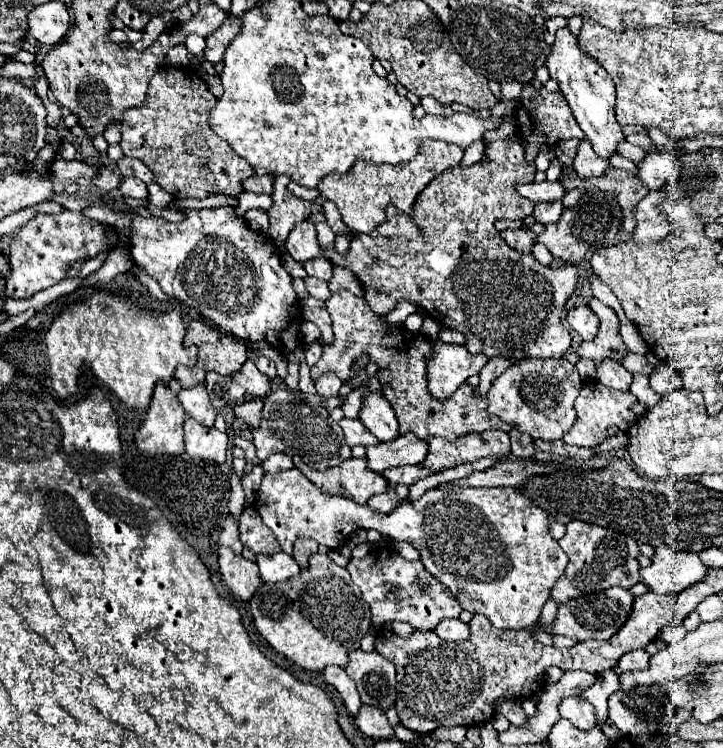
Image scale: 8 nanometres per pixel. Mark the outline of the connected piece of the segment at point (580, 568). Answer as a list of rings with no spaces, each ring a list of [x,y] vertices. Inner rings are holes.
[[[571,521],[567,525],[567,531],[563,539],[557,541],[559,547],[567,553],[569,563],[565,573],[559,577],[559,581],[551,589],[551,599],[557,605],[563,605],[575,597],[581,597],[583,593],[597,593],[611,585],[619,587],[633,587],[641,581],[639,575],[639,545],[629,535],[617,533],[607,527],[599,527],[585,521]]]

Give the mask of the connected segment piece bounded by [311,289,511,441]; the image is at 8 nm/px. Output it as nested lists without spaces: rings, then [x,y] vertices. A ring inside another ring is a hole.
[[[341,289],[333,291],[331,297],[325,301],[327,311],[333,321],[335,341],[329,347],[323,347],[321,359],[311,367],[311,379],[317,381],[323,373],[333,371],[339,379],[351,377],[351,365],[361,355],[367,353],[371,361],[379,365],[377,377],[381,381],[381,389],[385,397],[391,401],[395,415],[399,419],[401,433],[413,433],[419,439],[429,437],[445,437],[447,441],[455,441],[465,433],[481,433],[487,429],[501,429],[511,431],[507,423],[499,417],[487,413],[487,401],[475,393],[473,387],[461,385],[450,398],[435,401],[431,393],[427,393],[427,371],[425,371],[425,357],[431,353],[429,339],[421,333],[411,333],[403,325],[389,325],[383,323],[367,305],[363,297],[355,297],[353,293]]]

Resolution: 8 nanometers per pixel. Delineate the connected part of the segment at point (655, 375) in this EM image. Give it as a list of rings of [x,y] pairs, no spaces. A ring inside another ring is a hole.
[[[661,363],[649,377],[652,389],[662,395],[680,389],[682,379],[679,374],[669,365]]]

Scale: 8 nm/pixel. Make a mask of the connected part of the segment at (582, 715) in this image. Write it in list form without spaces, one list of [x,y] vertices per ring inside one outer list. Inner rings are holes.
[[[581,697],[561,699],[559,713],[561,713],[561,717],[569,719],[581,731],[589,731],[595,727],[595,707]]]

